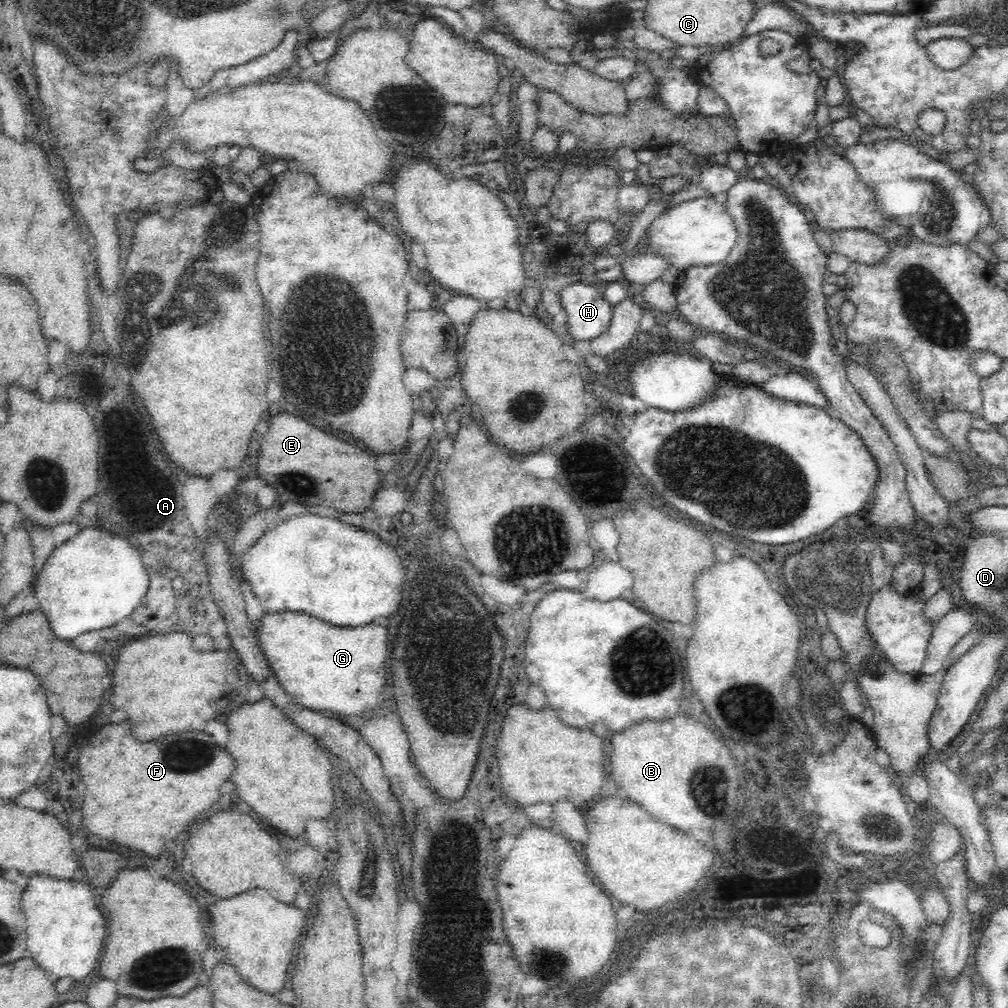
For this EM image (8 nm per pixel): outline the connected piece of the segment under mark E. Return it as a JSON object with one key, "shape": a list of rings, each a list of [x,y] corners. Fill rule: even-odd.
{"shape":[[[276,414],[268,424],[268,432],[258,436],[256,474],[272,486],[284,500],[294,500],[312,506],[330,506],[342,512],[364,510],[376,490],[378,474],[374,470],[374,456],[360,446],[350,446],[316,426],[292,414]]]}

